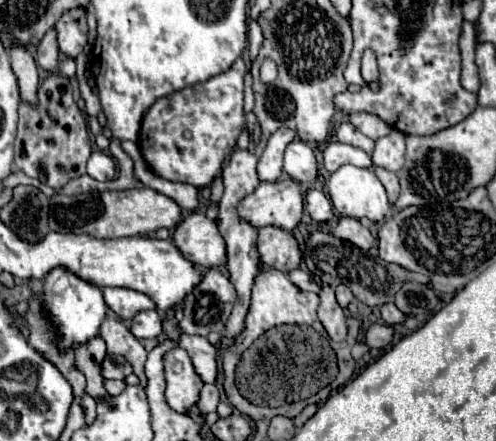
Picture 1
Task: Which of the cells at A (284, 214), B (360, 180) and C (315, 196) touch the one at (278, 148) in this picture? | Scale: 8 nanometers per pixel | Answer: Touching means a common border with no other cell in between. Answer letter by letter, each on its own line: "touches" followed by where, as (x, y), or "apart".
A: touches (274, 180)
B: apart
C: apart

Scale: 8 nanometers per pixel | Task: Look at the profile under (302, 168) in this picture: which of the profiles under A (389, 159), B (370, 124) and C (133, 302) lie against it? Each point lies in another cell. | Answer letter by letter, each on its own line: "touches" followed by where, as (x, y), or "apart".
A: apart
B: apart
C: apart

